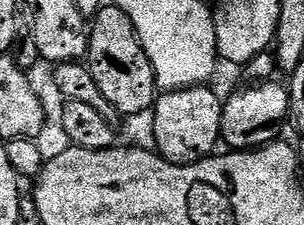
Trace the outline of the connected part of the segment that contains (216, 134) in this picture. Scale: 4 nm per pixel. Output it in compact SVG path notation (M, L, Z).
M209 85L189 86L183 90L167 90L155 101L155 130L153 145L157 153L175 162L178 166L187 166L200 162L215 153L222 137L223 99L210 91Z

